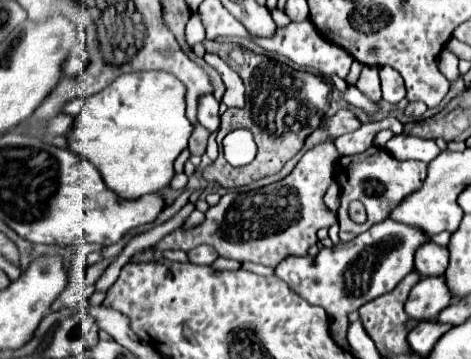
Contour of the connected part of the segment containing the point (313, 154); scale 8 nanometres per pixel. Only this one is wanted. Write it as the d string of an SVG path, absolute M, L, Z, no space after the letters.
M326 140L316 144L298 160L294 170L280 182L250 190L228 192L216 206L206 212L206 218L196 228L176 228L166 234L152 250L192 250L200 244L212 246L222 258L238 262L256 262L262 266L276 266L282 258L294 254L302 256L316 244L316 230L330 228L336 214L324 204L324 194L334 182L334 162L340 158L336 146Z

